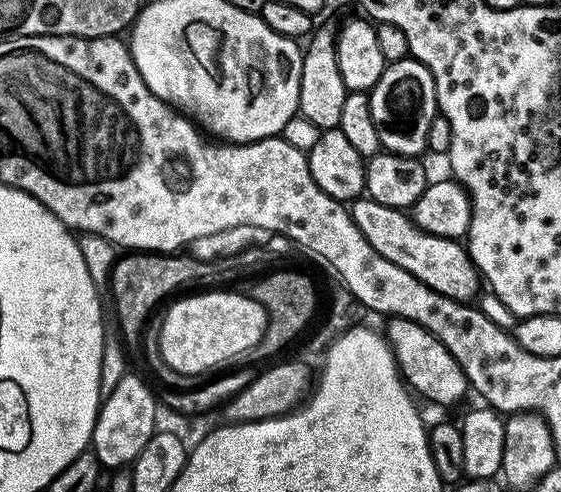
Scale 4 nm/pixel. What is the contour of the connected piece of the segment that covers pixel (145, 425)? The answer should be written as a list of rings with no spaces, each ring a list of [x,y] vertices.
[[[134,372],[123,376],[112,396],[105,398],[98,408],[92,452],[98,458],[99,467],[106,469],[107,466],[107,471],[113,472],[129,467],[138,459],[140,452],[144,452],[144,444],[148,444],[150,437],[156,433],[154,421],[158,418],[157,405],[156,394],[146,387],[144,379],[137,378]]]

